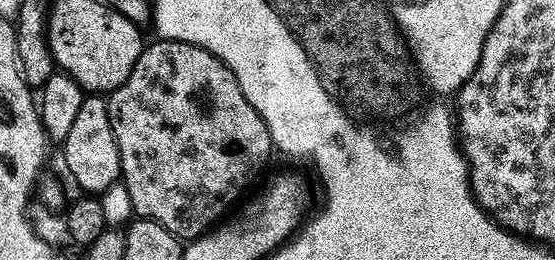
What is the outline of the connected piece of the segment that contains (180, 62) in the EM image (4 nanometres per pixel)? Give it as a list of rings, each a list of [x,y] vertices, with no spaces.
[[[160,39],[155,42],[149,42],[145,46],[134,69],[130,69],[130,77],[126,77],[126,81],[122,81],[122,85],[115,87],[107,96],[110,129],[114,129],[114,141],[118,145],[120,154],[120,179],[126,193],[130,193],[133,212],[139,218],[158,221],[158,225],[162,225],[162,229],[170,229],[170,233],[174,233],[174,237],[178,237],[182,241],[191,241],[197,239],[199,235],[203,235],[205,231],[213,225],[219,224],[225,218],[224,210],[259,177],[260,170],[268,163],[268,158],[274,155],[274,148],[270,133],[266,129],[266,121],[257,113],[254,105],[250,105],[250,101],[246,101],[236,80],[236,74],[218,56],[210,54],[204,47],[179,43],[173,39]]]

